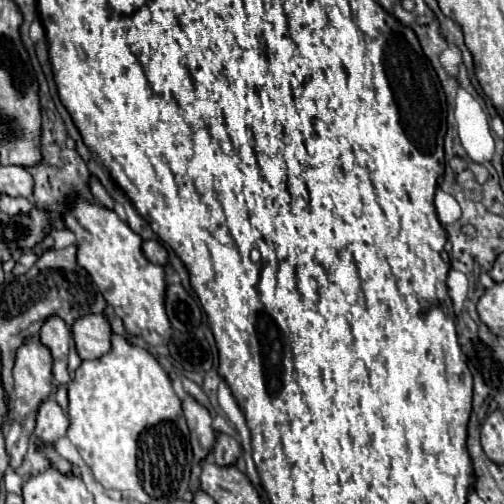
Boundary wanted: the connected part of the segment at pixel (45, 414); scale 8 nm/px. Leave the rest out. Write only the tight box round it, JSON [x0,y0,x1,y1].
[35,398,69,444]

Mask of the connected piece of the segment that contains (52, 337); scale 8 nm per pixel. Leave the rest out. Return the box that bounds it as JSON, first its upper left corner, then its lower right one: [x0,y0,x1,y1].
[39,316,71,384]

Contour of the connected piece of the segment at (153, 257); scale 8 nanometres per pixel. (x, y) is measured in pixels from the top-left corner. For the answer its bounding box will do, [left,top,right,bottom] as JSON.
[143,240,167,264]

